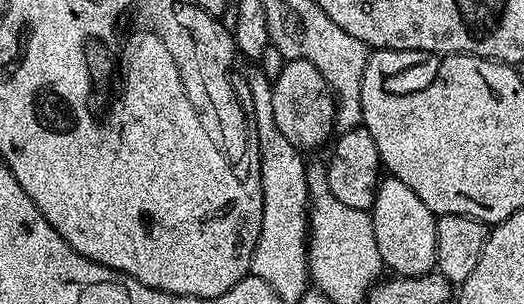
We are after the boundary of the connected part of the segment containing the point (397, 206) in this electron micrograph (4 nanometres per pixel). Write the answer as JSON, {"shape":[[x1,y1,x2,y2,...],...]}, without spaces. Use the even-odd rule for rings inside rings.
{"shape":[[391,176,380,180,370,215,384,266,400,278,430,274,437,263,436,215,404,182]]}

